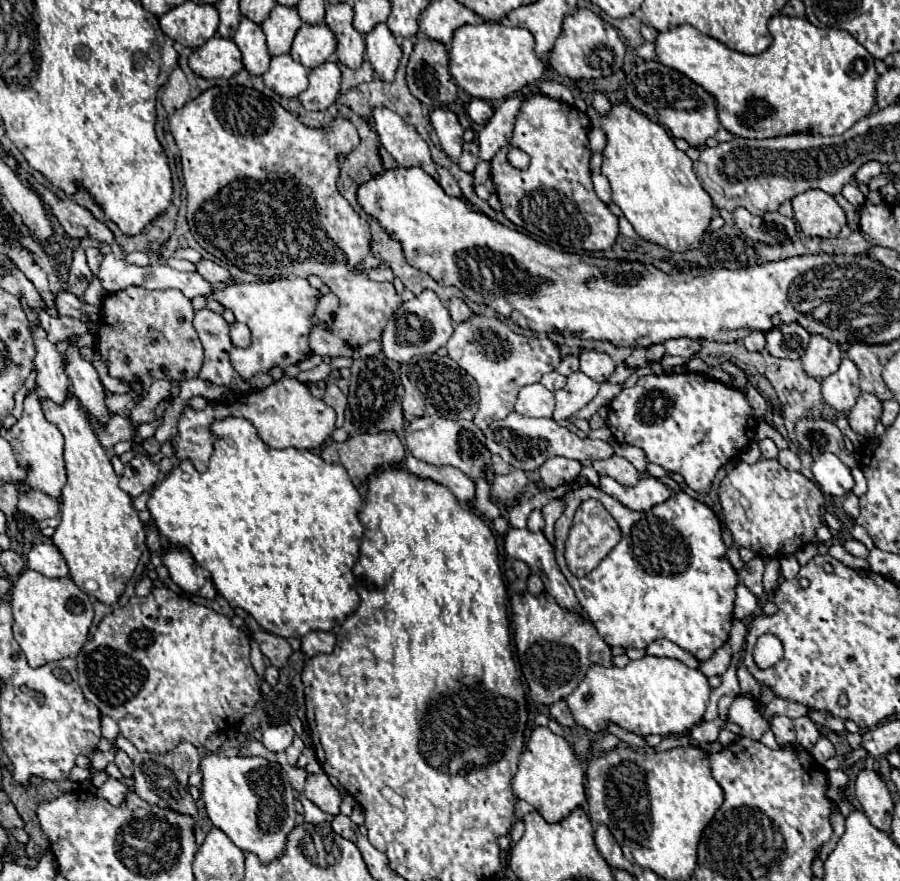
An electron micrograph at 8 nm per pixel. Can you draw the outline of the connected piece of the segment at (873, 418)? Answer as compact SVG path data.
M862 393L858 397L858 403L848 413L848 421L852 431L864 437L874 437L874 427L880 421L882 415L882 401L876 395Z

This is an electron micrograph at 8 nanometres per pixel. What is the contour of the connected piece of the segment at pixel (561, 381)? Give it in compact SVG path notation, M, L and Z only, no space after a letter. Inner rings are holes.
M552 371L552 373L546 373L540 383L542 383L546 389L550 389L550 391L558 391L558 389L562 389L562 387L566 385L566 377L560 375L560 373L556 373L556 371Z

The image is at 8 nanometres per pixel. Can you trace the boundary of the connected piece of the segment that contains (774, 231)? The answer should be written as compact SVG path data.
M738 207L734 211L734 223L742 231L742 235L746 235L748 239L768 243L768 245L782 243L796 233L794 219L788 219L778 211L766 217L754 217L744 207Z

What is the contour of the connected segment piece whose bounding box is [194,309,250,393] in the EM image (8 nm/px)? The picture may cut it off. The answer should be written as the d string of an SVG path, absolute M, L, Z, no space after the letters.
M210 309L196 311L194 329L204 347L204 365L198 379L210 381L214 385L232 385L236 393L250 391L248 381L244 381L230 363L230 327L222 315L212 313Z

